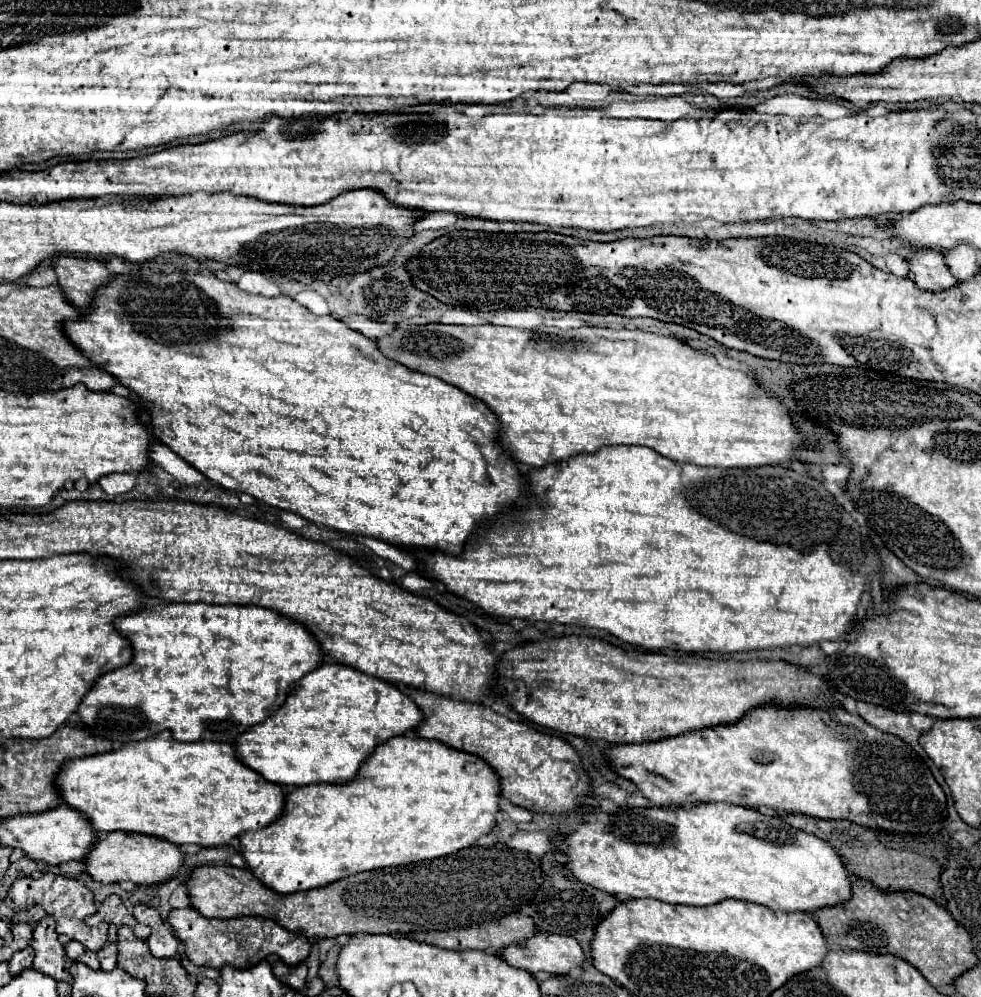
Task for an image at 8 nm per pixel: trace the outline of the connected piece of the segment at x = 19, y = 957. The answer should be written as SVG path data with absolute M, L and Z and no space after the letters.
M27 947L25 951L19 951L19 953L13 955L13 959L9 961L11 973L13 973L13 975L19 975L21 971L25 971L25 969L31 967L31 961L33 961L33 949L31 949L31 947Z

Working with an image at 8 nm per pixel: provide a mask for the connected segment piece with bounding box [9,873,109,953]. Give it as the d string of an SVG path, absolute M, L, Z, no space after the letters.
M43 873L37 879L31 877L19 877L13 887L9 889L9 899L17 905L17 909L27 909L31 905L41 905L47 915L51 915L57 923L57 933L65 933L69 935L69 939L79 941L81 945L85 945L89 951L99 951L105 943L107 943L107 923L99 923L97 927L87 927L85 925L85 917L93 915L95 903L93 903L93 893L79 881L75 879L67 879L61 875L53 875L53 873Z

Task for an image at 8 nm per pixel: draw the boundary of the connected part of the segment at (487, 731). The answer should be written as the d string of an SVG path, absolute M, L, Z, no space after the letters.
M405 689L405 695L423 711L423 723L415 727L415 733L481 757L497 773L501 795L513 805L541 813L571 813L579 807L577 799L591 791L579 755L567 741L539 733L525 723L511 721L481 703L441 697L421 689Z

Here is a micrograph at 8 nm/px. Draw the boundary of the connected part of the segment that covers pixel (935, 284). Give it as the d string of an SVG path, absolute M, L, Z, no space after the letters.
M913 251L909 261L909 277L919 289L925 291L943 291L957 283L957 279L949 273L945 259L939 251Z

